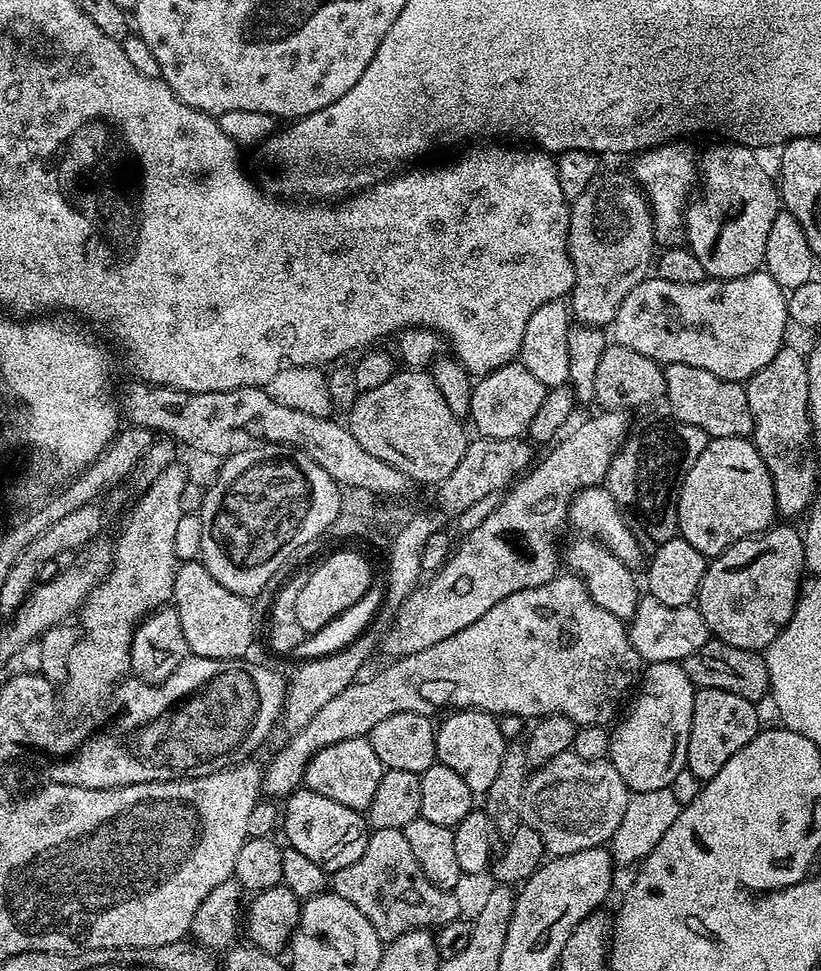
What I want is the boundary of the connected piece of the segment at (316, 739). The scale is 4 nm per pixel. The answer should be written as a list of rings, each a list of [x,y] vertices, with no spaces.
[[[557,574],[550,582],[546,582],[546,586],[534,586],[530,590],[518,590],[518,594],[510,594],[510,598],[502,598],[502,602],[490,606],[490,610],[486,610],[486,614],[482,614],[482,618],[478,618],[478,622],[474,622],[472,626],[466,626],[466,630],[460,630],[458,634],[454,634],[450,638],[444,638],[442,642],[434,642],[434,646],[426,646],[420,652],[393,659],[388,662],[392,664],[386,665],[381,672],[374,673],[369,680],[361,679],[359,682],[346,686],[346,690],[342,690],[342,694],[334,694],[334,698],[330,698],[330,702],[326,702],[326,706],[322,706],[322,710],[318,710],[318,714],[314,714],[314,718],[310,718],[310,722],[306,722],[306,726],[295,729],[289,735],[292,737],[289,738],[288,745],[269,762],[268,768],[266,764],[262,772],[263,795],[265,797],[267,795],[281,796],[281,798],[291,796],[304,784],[306,766],[310,762],[310,758],[314,758],[314,754],[318,754],[318,750],[322,750],[326,746],[334,746],[334,742],[346,742],[350,738],[358,738],[359,736],[367,737],[368,732],[374,730],[374,726],[378,726],[378,722],[382,722],[382,718],[390,718],[390,714],[402,714],[403,712],[428,714],[431,713],[431,708],[444,708],[443,710],[475,708],[477,712],[490,712],[497,718],[506,714],[514,714],[525,718],[565,716],[573,720],[578,726],[585,724],[611,725],[621,711],[620,699],[624,695],[626,695],[625,697],[629,695],[630,689],[637,683],[638,677],[641,675],[642,661],[638,650],[634,650],[634,646],[630,642],[625,621],[614,618],[614,614],[602,610],[602,606],[598,606],[598,602],[594,602],[594,598],[590,598],[584,581],[579,576],[575,574],[564,575]]]

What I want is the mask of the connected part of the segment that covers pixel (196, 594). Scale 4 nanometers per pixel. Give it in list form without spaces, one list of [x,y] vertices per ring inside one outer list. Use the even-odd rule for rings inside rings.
[[[199,559],[181,563],[176,570],[171,603],[182,624],[191,655],[215,660],[239,660],[247,657],[252,644],[252,608],[245,597],[234,594],[206,570]]]

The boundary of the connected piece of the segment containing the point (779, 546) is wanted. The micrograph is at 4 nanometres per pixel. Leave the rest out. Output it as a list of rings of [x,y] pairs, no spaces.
[[[773,526],[757,536],[747,536],[734,542],[725,552],[711,557],[700,583],[698,607],[702,618],[706,618],[709,633],[730,646],[738,646],[738,650],[763,653],[795,616],[796,605],[802,595],[800,575],[805,575],[805,572],[804,538],[797,529],[795,532],[792,528]]]

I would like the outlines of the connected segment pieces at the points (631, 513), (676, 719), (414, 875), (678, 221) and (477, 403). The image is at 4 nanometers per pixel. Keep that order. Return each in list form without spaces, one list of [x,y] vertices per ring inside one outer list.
[[[667,419],[644,424],[637,432],[629,431],[628,439],[608,467],[606,486],[614,494],[614,502],[618,502],[632,533],[644,546],[659,546],[677,536],[680,487],[710,439],[698,426]]]
[[[658,662],[643,669],[635,692],[628,713],[627,708],[623,713],[624,721],[622,716],[611,729],[608,760],[614,770],[622,774],[622,782],[626,782],[633,793],[671,788],[674,778],[678,778],[678,774],[688,766],[696,688],[690,682],[683,663]]]
[[[398,828],[375,829],[368,837],[366,850],[362,850],[362,858],[331,873],[330,888],[346,898],[350,906],[358,906],[358,910],[366,914],[366,918],[384,942],[415,928],[435,930],[446,922],[461,919],[462,916],[457,893],[434,886],[434,882],[430,882],[430,878],[422,874],[418,858],[414,858],[403,831]]]
[[[684,142],[660,144],[657,148],[647,148],[639,153],[630,167],[630,175],[644,189],[652,205],[652,225],[657,245],[674,248],[683,245],[686,240],[684,213],[693,195],[692,183],[698,180],[698,156],[687,148]]]
[[[504,364],[473,383],[468,416],[485,440],[518,440],[527,433],[530,422],[534,422],[534,414],[538,414],[538,406],[542,406],[545,391],[544,384],[538,382],[524,364]]]

